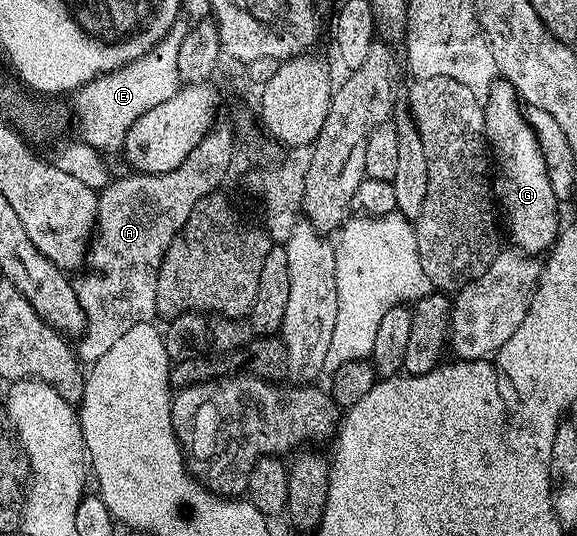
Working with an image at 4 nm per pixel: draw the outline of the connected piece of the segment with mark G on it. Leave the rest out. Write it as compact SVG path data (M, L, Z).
M503 78L495 79L490 88L488 98L484 102L486 109L486 142L492 153L492 187L497 203L504 213L504 224L510 227L510 236L515 240L517 247L524 253L546 254L553 249L555 240L560 235L560 223L558 224L558 208L560 201L554 197L552 182L548 182L548 170L544 162L544 154L540 150L540 142L536 134L530 128L523 109L520 107L520 97L514 87Z

